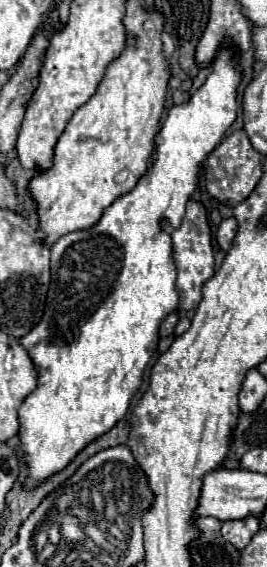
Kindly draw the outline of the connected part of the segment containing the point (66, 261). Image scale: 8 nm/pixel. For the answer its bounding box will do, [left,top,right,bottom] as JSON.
[17,41,241,491]

